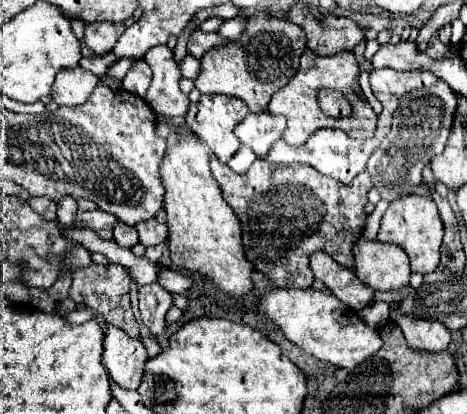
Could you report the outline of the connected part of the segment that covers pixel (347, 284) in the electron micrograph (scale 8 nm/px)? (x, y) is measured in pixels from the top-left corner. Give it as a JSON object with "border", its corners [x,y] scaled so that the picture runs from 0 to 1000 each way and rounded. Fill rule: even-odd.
{"border":[[[677,606],[664,621],[664,645],[672,655],[672,669],[685,674],[732,732],[741,732],[749,746],[771,751],[775,742],[792,737],[801,722],[801,698],[784,693],[754,650],[724,640],[707,616],[694,606]]]}

